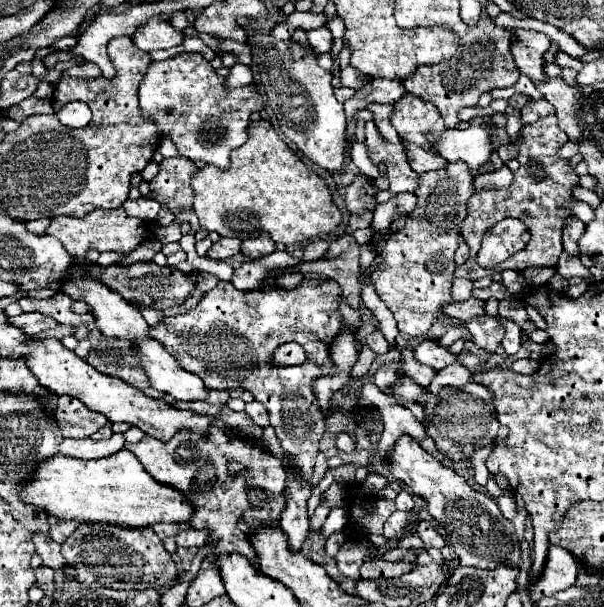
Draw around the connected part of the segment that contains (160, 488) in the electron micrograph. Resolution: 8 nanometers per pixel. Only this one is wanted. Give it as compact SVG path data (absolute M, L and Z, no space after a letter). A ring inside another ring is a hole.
M121 450L99 460L55 454L53 458L37 464L33 476L25 486L21 486L19 496L25 504L43 508L49 516L59 520L119 522L141 528L155 522L187 522L193 514L193 506L187 498L179 490L151 478L129 450Z

